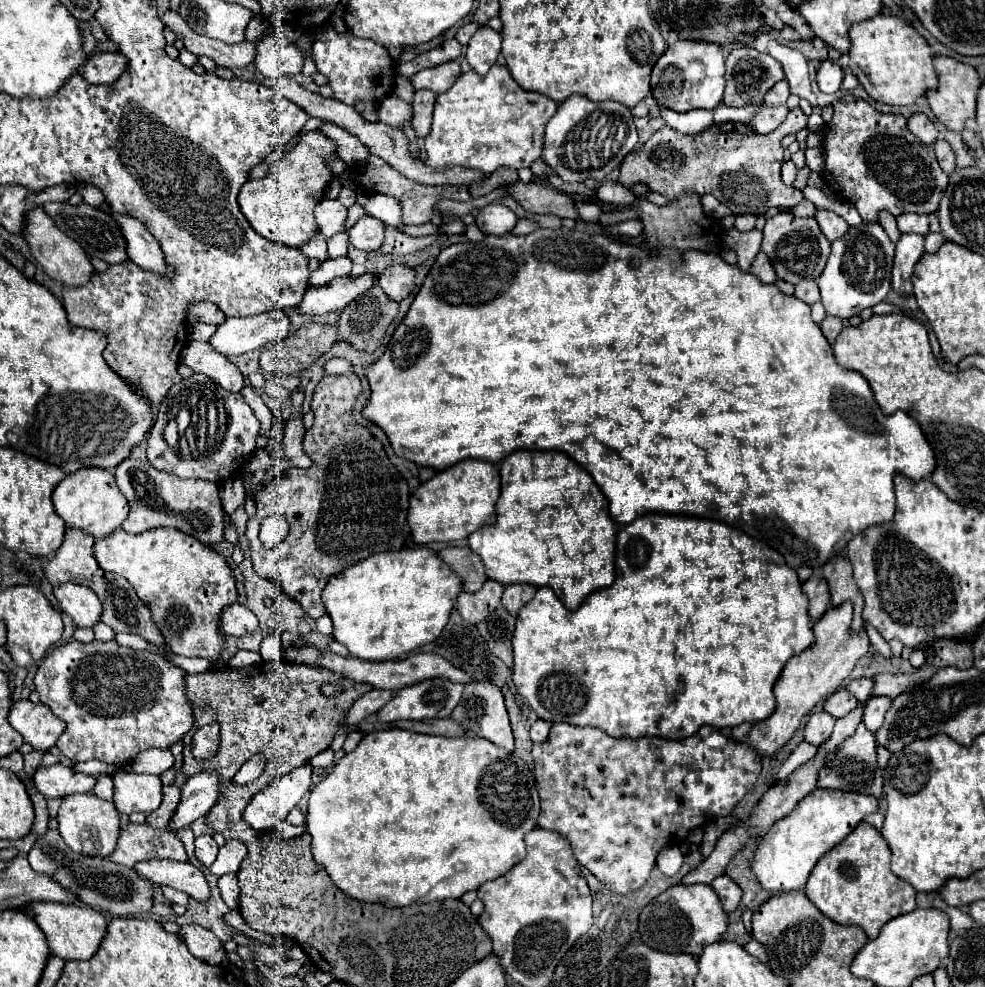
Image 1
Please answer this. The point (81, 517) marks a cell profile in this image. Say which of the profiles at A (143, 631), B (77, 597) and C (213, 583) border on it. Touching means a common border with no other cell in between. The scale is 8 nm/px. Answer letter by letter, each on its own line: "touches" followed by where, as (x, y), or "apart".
A: touches (83, 531)
B: apart
C: touches (108, 535)

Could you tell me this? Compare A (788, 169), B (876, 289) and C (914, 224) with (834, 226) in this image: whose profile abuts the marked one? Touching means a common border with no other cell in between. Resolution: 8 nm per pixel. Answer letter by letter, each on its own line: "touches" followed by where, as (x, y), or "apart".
A: apart
B: touches (841, 236)
C: apart

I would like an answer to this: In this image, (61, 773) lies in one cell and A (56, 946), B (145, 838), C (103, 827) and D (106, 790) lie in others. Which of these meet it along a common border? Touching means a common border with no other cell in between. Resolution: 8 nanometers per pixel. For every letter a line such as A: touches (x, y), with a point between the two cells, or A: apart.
A: apart
B: apart
C: touches (76, 793)
D: touches (95, 784)

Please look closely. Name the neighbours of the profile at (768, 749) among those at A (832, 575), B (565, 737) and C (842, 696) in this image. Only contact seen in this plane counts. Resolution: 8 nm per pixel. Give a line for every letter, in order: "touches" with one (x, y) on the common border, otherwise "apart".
A: touches (852, 615)
B: touches (752, 750)
C: touches (831, 693)

